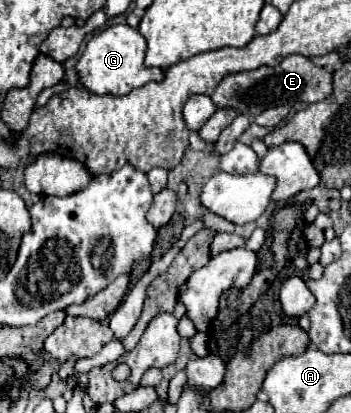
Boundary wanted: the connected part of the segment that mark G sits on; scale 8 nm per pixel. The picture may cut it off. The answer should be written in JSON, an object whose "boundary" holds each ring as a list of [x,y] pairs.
{"boundary":[[[116,24],[106,28],[104,32],[96,34],[88,46],[82,58],[78,60],[78,74],[84,84],[94,94],[114,94],[124,96],[132,92],[134,88],[140,88],[148,82],[162,80],[164,70],[162,68],[146,68],[144,66],[144,54],[146,54],[146,38],[128,24]]]}

